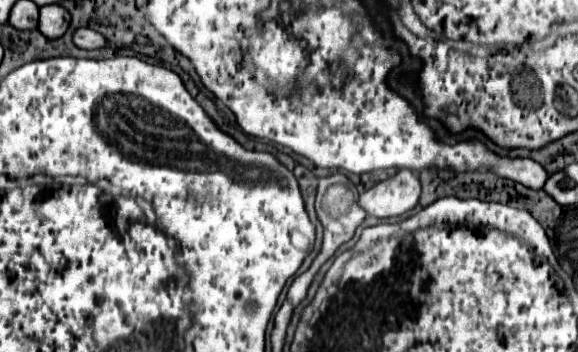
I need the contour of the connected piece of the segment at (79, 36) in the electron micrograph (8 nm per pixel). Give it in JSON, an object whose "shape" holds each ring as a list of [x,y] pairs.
{"shape":[[[86,27],[76,29],[74,35],[72,35],[72,41],[80,49],[98,49],[98,47],[106,45],[106,39],[100,37],[100,33],[96,33],[92,29],[86,29]]]}

